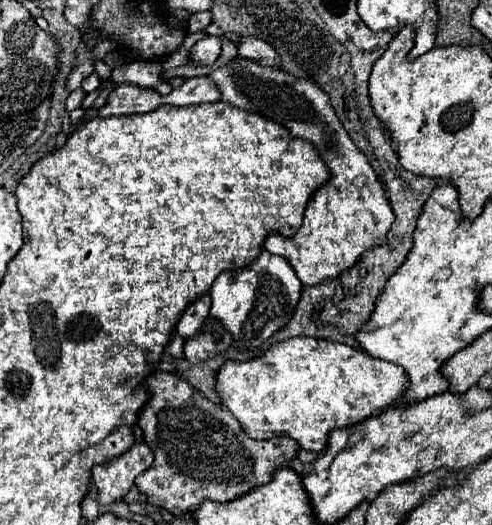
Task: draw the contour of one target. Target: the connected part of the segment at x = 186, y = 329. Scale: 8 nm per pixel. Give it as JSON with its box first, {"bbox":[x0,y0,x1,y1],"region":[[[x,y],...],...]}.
{"bbox":[176,294,210,340],"region":[[[204,294],[202,298],[198,298],[194,304],[188,306],[188,310],[182,314],[176,332],[186,340],[192,338],[196,334],[200,334],[206,318],[208,318],[208,310],[210,310],[210,296]]]}

